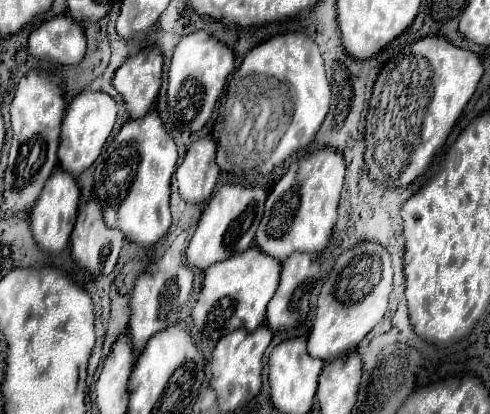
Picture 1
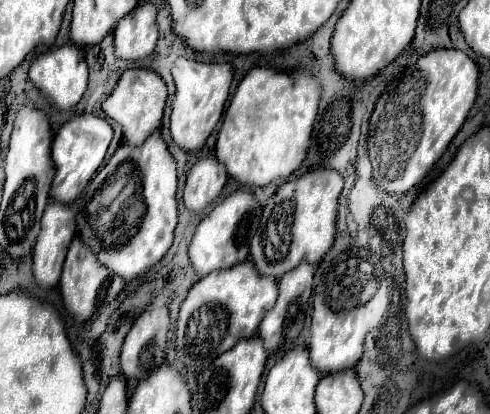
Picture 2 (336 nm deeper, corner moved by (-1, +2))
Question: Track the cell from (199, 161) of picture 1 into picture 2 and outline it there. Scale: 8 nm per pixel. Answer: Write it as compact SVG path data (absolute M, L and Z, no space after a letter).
M213 154L199 158L187 174L187 184L183 192L183 202L187 210L201 212L207 204L215 202L227 182L227 172Z

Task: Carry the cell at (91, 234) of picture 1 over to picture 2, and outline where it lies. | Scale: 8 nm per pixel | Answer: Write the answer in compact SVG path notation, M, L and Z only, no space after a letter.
M73 238L71 248L67 252L67 260L63 264L63 274L61 274L61 294L63 294L63 302L65 308L79 320L85 322L89 320L95 312L101 312L109 302L115 300L115 296L121 292L121 288L125 286L125 280L121 276L117 276L115 272L107 270L99 260L97 254L81 240L81 238Z

